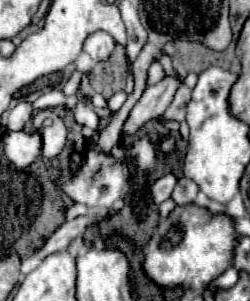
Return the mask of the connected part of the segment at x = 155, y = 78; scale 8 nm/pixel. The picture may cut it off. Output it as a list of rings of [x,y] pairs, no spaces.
[[[154,61],[147,72],[147,86],[152,85],[152,83],[161,81],[164,76],[165,71],[161,64],[158,61]]]

